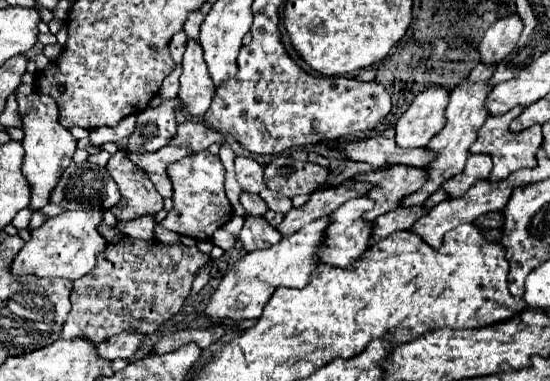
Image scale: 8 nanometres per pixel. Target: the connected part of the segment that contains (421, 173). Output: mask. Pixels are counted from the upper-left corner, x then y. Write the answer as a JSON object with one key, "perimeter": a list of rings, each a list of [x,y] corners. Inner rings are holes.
{"perimeter":[[[393,165],[385,171],[355,175],[353,179],[367,181],[373,185],[373,189],[369,191],[369,197],[373,197],[377,201],[377,205],[369,213],[365,213],[365,217],[369,217],[373,221],[379,215],[395,211],[407,195],[421,189],[427,183],[429,173],[423,167]]]}

